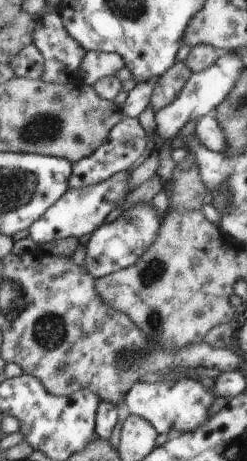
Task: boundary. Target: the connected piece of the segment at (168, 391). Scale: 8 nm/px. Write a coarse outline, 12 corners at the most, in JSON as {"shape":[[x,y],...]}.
{"shape":[[199,380],[135,383],[125,402],[169,438],[209,417]]}

